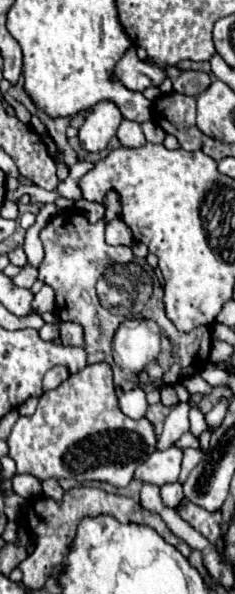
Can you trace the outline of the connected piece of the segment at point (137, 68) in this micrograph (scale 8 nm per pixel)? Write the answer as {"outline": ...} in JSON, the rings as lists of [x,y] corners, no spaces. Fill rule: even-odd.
{"outline":[[[131,46],[129,52],[125,52],[125,56],[117,62],[117,68],[113,68],[113,76],[117,76],[125,88],[143,92],[149,86],[159,86],[165,72],[157,66],[141,62],[137,58],[137,46]]]}

